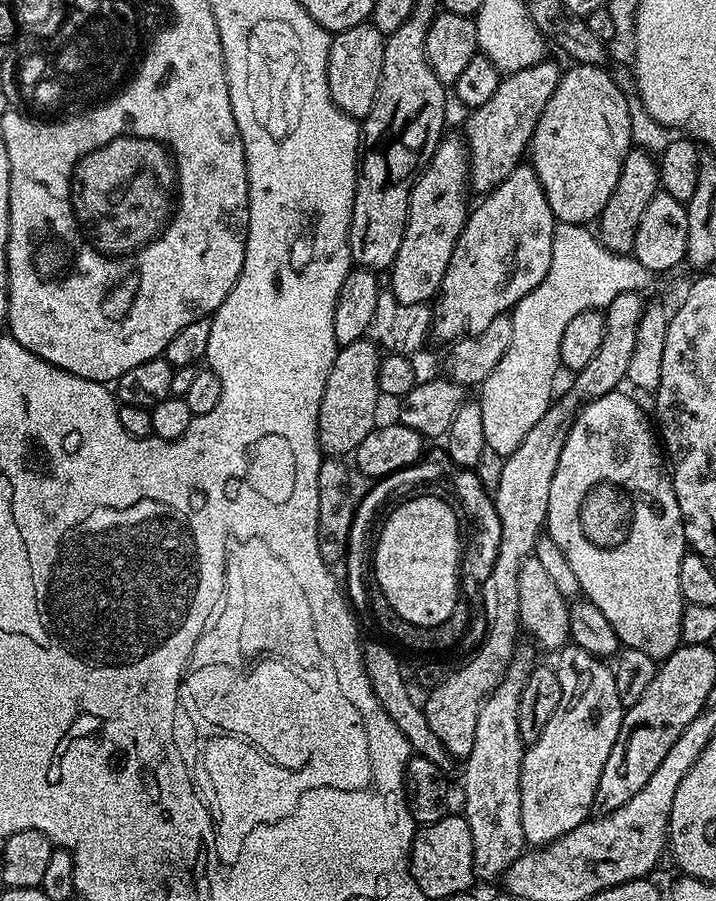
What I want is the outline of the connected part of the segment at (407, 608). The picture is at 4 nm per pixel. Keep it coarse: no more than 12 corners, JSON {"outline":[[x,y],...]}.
{"outline":[[405,499],[374,540],[379,595],[414,626],[453,613],[462,531]]}

